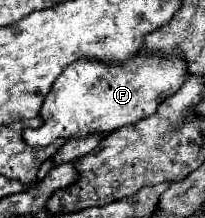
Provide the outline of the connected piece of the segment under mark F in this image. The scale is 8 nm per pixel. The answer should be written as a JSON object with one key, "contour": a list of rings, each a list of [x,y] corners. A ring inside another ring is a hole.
{"contour":[[[133,55],[123,65],[111,65],[111,63],[101,63],[101,61],[79,61],[75,65],[69,65],[55,81],[53,89],[49,91],[39,117],[43,119],[43,125],[39,129],[25,129],[23,131],[23,141],[29,147],[45,147],[53,143],[55,139],[79,139],[79,137],[89,137],[95,133],[111,133],[117,131],[125,125],[133,125],[157,111],[157,107],[171,97],[183,83],[185,83],[185,65],[181,59],[161,59],[161,57],[151,57],[151,55]]]}

